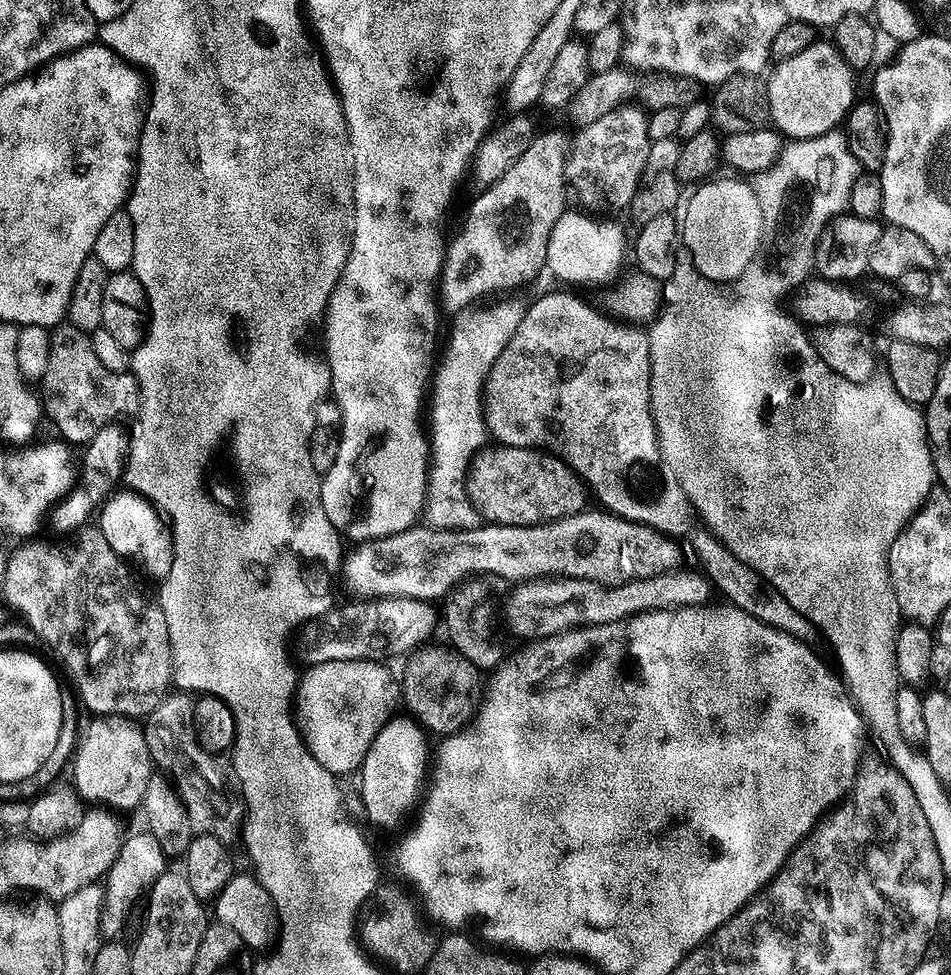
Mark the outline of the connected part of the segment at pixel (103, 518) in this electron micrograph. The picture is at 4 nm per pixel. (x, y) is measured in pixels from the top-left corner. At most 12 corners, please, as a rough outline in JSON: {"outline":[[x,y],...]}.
{"outline":[[131,490],[109,495],[100,533],[118,555],[162,578],[172,561],[165,521]]}

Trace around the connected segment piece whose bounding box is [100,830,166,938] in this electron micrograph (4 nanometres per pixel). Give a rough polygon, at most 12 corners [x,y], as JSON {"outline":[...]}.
{"outline":[[147,830],[125,835],[103,879],[101,933],[116,938],[166,870]]}

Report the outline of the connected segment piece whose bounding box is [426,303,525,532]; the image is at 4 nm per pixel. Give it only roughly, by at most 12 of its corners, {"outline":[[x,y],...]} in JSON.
{"outline":[[525,305],[460,309],[430,388],[426,520],[479,528],[484,383]]}

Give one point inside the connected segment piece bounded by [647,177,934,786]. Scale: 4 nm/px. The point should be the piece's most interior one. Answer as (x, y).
(805, 476)

